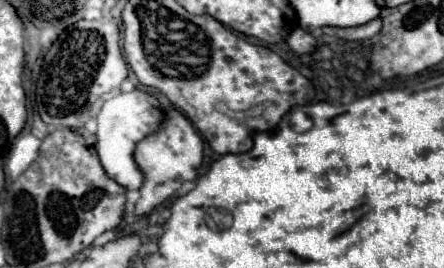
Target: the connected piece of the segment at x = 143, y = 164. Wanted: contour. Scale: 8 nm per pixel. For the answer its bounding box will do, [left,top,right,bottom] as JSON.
[135,109,203,215]

